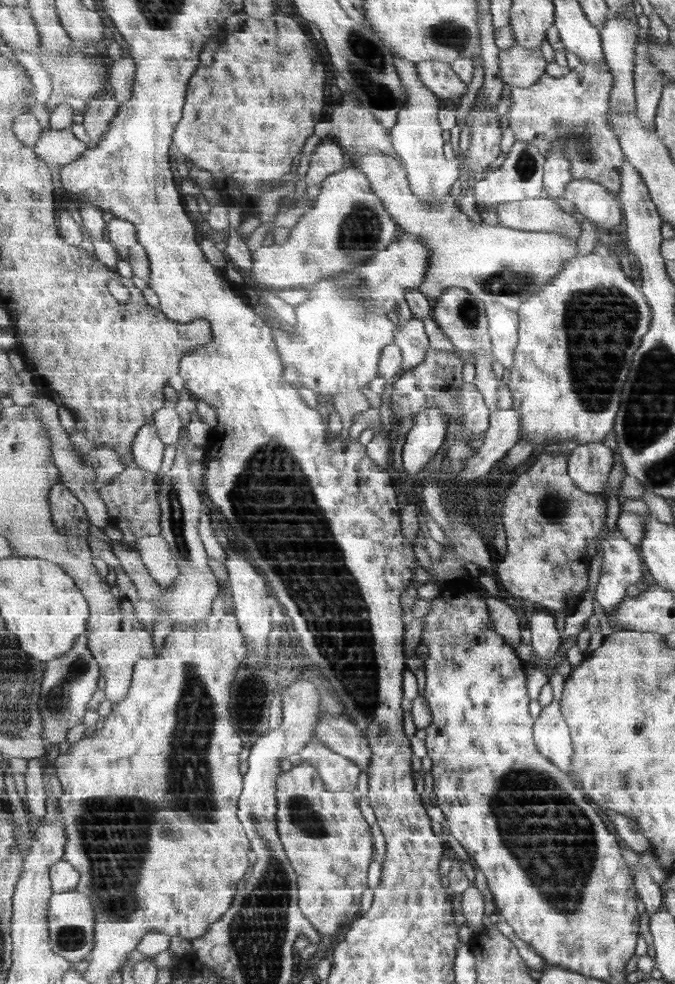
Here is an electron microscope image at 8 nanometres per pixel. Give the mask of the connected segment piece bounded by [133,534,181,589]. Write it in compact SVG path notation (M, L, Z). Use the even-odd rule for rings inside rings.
M162 534L138 538L133 546L141 555L153 580L164 589L171 588L176 583L181 576L181 570Z

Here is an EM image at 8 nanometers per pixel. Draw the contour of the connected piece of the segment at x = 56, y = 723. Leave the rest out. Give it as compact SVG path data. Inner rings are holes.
M86 635L78 636L69 652L47 664L39 710L43 718L44 737L47 742L57 745L67 738L67 730L71 730L77 724L83 724L89 701L98 691L99 675L100 666L89 648Z

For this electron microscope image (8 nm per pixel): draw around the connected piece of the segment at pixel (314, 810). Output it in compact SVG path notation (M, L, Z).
M301 760L300 765L283 771L278 776L278 829L287 856L298 874L300 908L303 916L322 936L337 934L347 922L357 918L363 892L369 888L368 872L373 863L373 836L371 826L361 814L361 808L351 791L330 791L318 768Z

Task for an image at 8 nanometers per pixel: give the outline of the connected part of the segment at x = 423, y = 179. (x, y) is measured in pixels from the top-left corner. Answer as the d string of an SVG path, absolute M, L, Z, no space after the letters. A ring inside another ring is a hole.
M395 56L394 63L407 88L409 102L398 114L398 123L390 129L393 153L406 165L410 187L423 200L437 201L445 198L460 179L460 164L453 164L443 154L445 138L437 114L443 105L437 96L423 84L415 63Z

